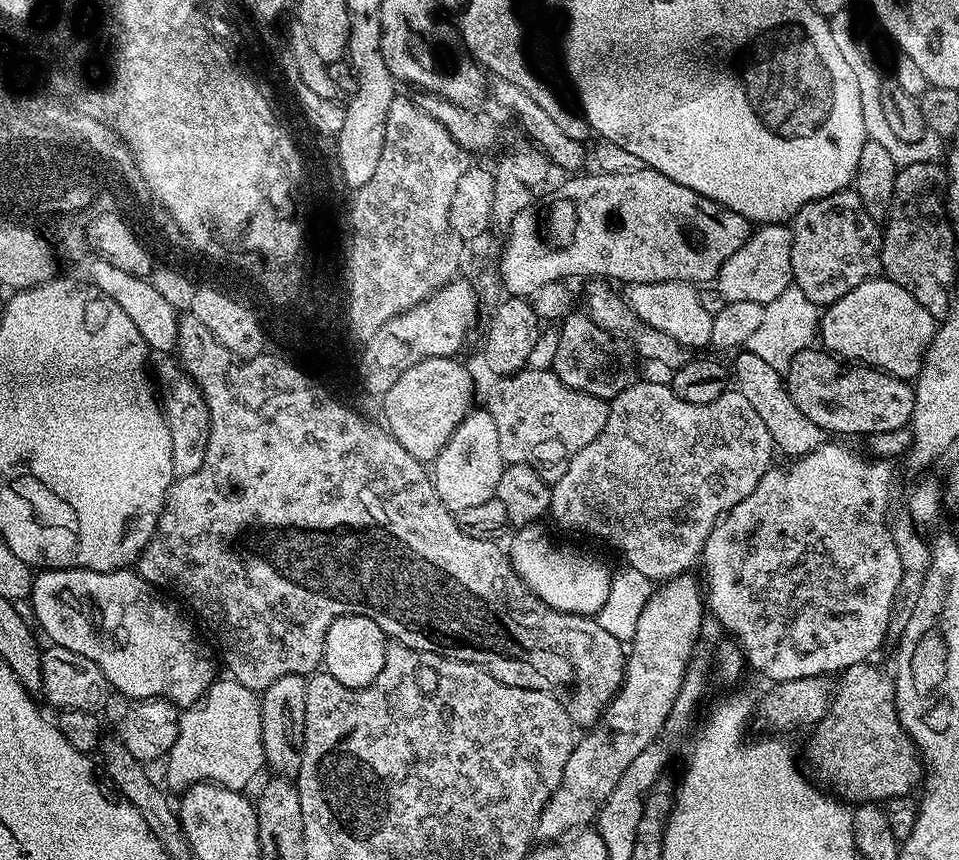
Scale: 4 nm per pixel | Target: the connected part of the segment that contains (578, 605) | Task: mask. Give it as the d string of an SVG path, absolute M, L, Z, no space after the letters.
M523 525L508 545L509 560L517 577L549 608L579 616L597 615L608 600L611 570L600 559L574 546L556 544L542 527Z

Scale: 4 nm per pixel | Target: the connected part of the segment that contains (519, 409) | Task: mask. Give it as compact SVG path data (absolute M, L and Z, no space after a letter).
M529 366L512 376L491 381L486 410L498 426L498 446L505 465L525 464L539 472L543 480L562 478L568 463L606 426L608 404L598 397L571 389L547 367Z

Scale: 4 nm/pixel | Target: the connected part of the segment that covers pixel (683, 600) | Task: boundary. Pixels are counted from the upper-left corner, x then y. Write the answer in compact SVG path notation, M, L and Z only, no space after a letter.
M692 574L673 576L665 580L653 591L645 608L638 616L637 632L630 644L631 649L624 669L624 682L616 692L616 697L606 706L600 715L600 720L583 733L584 736L575 741L570 758L566 758L566 770L562 770L562 782L558 790L546 802L542 810L542 818L538 818L536 827L537 837L544 842L563 840L569 834L583 829L597 819L598 813L604 806L619 780L626 774L627 768L640 754L657 743L656 740L663 730L664 724L669 723L672 707L684 685L684 678L690 671L688 663L692 660L692 651L696 648L696 639L700 636L700 627L706 617L706 596L702 591L702 584L692 577Z

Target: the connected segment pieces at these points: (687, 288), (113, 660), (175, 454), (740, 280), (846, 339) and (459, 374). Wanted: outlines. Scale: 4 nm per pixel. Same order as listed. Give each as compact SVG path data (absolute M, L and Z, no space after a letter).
M683 280L654 282L653 284L629 284L626 288L626 301L633 314L644 325L661 331L674 338L677 343L689 350L708 348L712 343L712 316L700 301L700 293Z
M54 568L51 570L40 570L35 573L32 581L32 595L30 605L32 612L36 615L36 620L40 623L40 628L49 636L51 643L58 647L65 647L66 650L72 650L76 654L84 655L94 665L102 670L109 685L115 691L128 697L129 701L139 702L144 700L154 700L163 698L169 703L179 706L181 709L191 708L193 704L199 704L204 699L210 685L217 679L218 673L212 669L212 660L208 657L208 652L204 649L202 641L196 637L196 632L180 617L180 612L176 608L171 608L164 600L159 600L151 584L148 584L140 577L139 571L136 570L117 570L114 572L96 572L93 568Z
M175 363L172 364L164 364L160 368L158 403L170 430L172 474L175 479L181 480L186 478L186 474L194 474L198 466L202 466L202 458L206 458L206 442L210 442L210 414L196 381L190 379Z
M787 223L757 227L748 241L720 268L714 286L725 301L774 302L792 284L792 229Z
M877 278L875 280L867 280L866 282L862 282L862 286L854 286L854 290L850 290L850 294L846 294L842 298L838 298L838 302L827 305L827 307L823 309L820 318L818 336L821 341L824 339L822 344L827 351L849 362L867 364L870 368L879 368L880 371L888 372L891 374L891 376L901 376L904 380L911 381L920 374L920 367L924 365L924 353L927 352L933 336L936 335L937 327L937 317L932 316L930 314L930 310L926 310L926 306L922 306L922 302L918 302L918 298L914 298L914 294L912 292L902 290L902 286L898 286L893 282L893 280L887 278Z
M450 356L426 358L407 368L382 398L383 423L393 438L421 462L435 461L456 427L473 411L472 376L458 361Z

